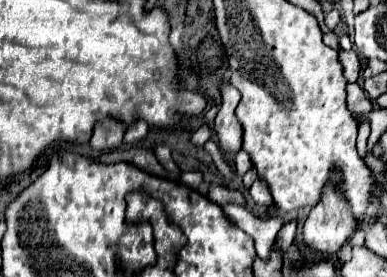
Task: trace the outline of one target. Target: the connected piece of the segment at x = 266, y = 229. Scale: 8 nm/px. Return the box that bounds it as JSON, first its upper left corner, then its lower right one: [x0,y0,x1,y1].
[222,203,284,259]

